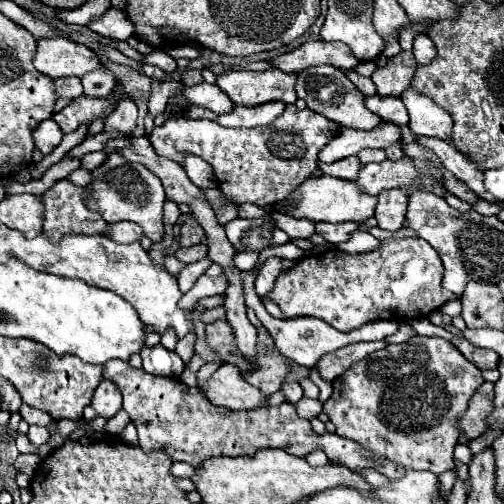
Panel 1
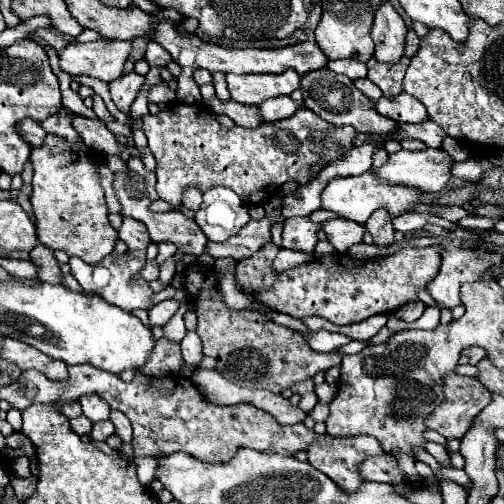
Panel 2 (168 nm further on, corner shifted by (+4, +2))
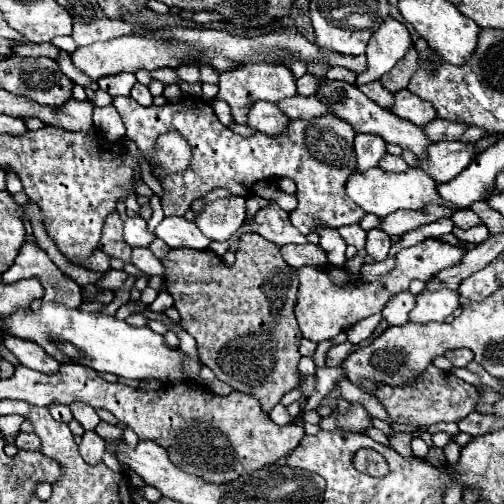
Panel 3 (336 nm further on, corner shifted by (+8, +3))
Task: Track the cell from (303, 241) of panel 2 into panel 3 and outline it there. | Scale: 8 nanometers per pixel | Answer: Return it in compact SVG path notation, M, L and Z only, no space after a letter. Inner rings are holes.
M130 96L114 98L114 106L126 126L126 138L134 140L146 158L156 156L156 138L166 132L180 132L192 146L192 162L184 172L154 172L156 180L164 188L162 208L166 216L182 216L190 202L202 198L214 188L224 188L236 196L244 197L244 188L251 190L256 182L290 178L298 186L298 208L290 214L292 226L308 236L316 228L358 224L366 214L344 196L344 180L356 172L354 136L350 124L338 120L332 114L324 114L312 120L292 120L288 128L278 136L266 136L256 132L254 136L238 136L226 128L214 114L212 106L202 98L184 98L180 102L166 102L164 106L140 106Z

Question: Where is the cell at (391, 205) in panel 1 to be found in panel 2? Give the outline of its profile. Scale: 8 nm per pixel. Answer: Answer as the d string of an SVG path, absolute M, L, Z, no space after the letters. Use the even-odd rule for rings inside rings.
M378 209L372 213L372 217L368 219L368 223L364 225L368 229L368 233L372 235L374 243L378 247L388 247L394 243L394 227L392 227L392 217L384 211Z

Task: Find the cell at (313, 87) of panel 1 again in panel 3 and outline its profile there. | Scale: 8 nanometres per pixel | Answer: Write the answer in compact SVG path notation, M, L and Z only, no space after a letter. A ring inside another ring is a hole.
M320 78L318 80L318 90L316 90L316 98L320 98L320 102L328 108L330 114L334 114L336 118L348 122L354 132L362 132L362 134L376 134L382 136L386 142L398 144L402 148L410 148L416 156L420 156L420 152L424 152L424 148L430 144L430 140L424 136L420 126L414 126L408 120L400 120L396 114L392 114L390 110L378 106L376 102L372 102L368 96L364 96L356 86L340 82L340 80L328 80L328 78Z

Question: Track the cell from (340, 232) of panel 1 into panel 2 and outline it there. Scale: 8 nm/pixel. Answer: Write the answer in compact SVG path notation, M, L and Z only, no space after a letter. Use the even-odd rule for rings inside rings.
M330 219L322 223L322 231L326 233L328 241L336 247L338 253L346 253L352 245L362 243L364 225L348 219Z

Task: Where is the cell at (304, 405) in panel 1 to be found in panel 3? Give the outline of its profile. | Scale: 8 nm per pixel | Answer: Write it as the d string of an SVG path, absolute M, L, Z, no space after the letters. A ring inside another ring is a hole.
M276 404L276 406L272 408L270 418L272 418L276 424L280 424L280 426L288 426L288 424L294 424L294 422L296 422L296 418L290 416L288 410L286 410L286 406L282 406L282 404Z

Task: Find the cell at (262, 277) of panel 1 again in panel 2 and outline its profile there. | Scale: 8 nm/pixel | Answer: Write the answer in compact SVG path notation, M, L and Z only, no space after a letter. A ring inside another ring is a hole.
M280 249L280 253L274 259L274 269L280 273L286 269L294 269L296 265L304 265L308 261L312 261L312 255L308 255L308 253L292 251L292 249Z

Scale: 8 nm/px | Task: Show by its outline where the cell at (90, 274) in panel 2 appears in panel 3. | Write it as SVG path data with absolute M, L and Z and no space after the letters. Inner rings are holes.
M132 248L130 262L148 275L164 275L165 269L162 262L148 248Z

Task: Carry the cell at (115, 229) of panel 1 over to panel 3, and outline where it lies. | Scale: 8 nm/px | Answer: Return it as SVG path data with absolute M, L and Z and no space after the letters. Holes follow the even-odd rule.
M126 216L124 220L124 240L136 248L136 246L150 246L154 236L146 228L146 220L140 216Z

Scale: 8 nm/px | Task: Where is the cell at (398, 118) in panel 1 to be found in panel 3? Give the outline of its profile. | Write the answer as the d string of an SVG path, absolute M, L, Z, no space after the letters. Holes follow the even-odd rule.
M410 90L396 92L394 104L392 104L390 110L404 120L412 120L412 124L416 124L416 126L424 126L424 124L428 124L436 118L436 112L434 112L432 104L420 100Z

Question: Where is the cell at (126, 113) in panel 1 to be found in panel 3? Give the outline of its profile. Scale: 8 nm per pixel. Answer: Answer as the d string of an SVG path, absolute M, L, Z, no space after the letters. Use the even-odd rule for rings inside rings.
M120 74L120 76L104 76L104 80L98 80L98 86L108 92L112 98L116 96L130 96L132 86L136 84L134 74Z

